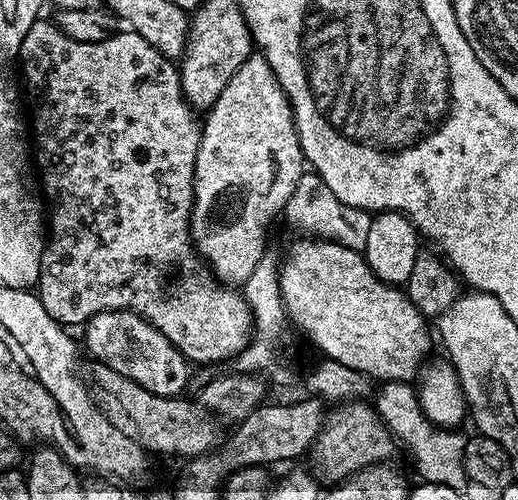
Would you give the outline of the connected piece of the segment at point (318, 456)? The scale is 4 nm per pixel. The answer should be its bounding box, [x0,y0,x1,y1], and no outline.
[309,400,397,482]

